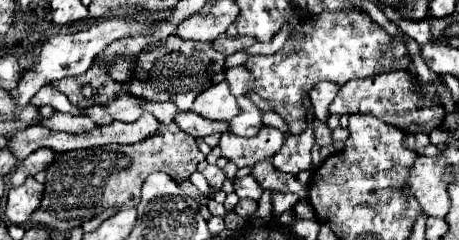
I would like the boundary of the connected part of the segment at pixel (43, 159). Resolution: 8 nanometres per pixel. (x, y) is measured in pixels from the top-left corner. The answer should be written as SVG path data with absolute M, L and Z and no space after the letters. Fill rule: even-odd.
M38 149L31 153L25 160L24 163L16 165L16 169L24 169L26 167L32 167L32 175L38 173L38 171L44 171L46 165L50 165L50 161L56 157L56 153L52 149ZM31 162L31 163L29 163Z

